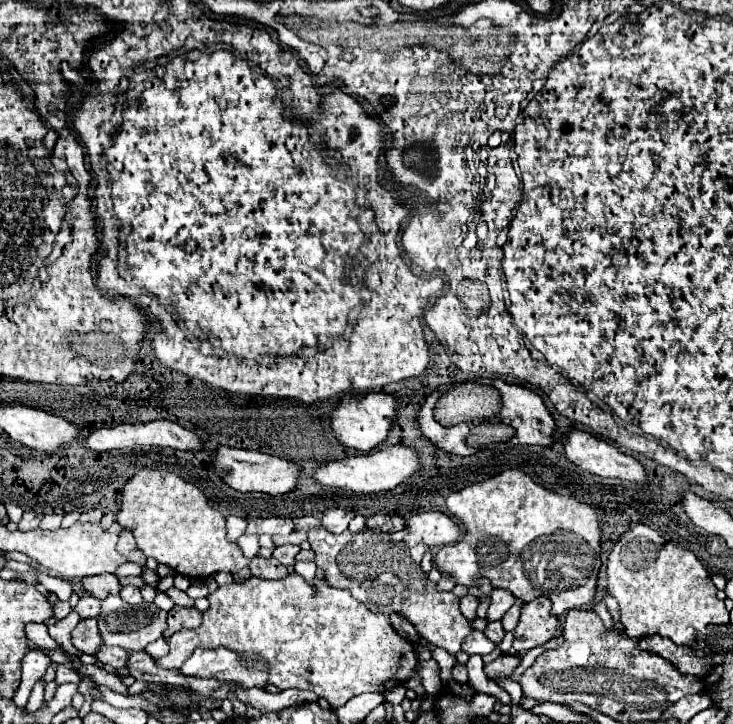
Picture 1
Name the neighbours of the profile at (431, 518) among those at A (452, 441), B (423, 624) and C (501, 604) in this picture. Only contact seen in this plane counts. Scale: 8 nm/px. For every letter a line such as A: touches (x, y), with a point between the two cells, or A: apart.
A: apart
B: touches (416, 544)
C: apart

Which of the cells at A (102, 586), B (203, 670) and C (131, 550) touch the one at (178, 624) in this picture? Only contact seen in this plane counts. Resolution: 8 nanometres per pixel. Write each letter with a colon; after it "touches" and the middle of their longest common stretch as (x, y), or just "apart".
A: apart
B: apart
C: apart

